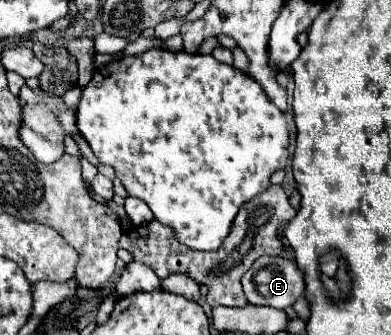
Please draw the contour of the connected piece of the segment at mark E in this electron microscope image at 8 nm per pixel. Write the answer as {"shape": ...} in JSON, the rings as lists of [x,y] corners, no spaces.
{"shape":[[[259,257],[241,283],[249,303],[275,309],[291,307],[305,291],[303,271],[285,257]]]}

